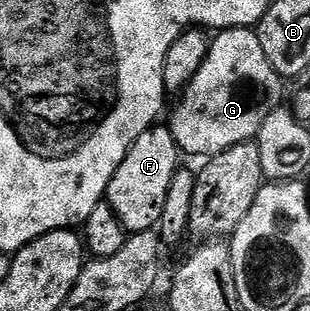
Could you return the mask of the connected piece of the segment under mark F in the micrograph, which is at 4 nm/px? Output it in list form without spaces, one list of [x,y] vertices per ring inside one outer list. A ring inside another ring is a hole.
[[[158,123],[135,139],[123,163],[119,163],[115,175],[111,175],[111,183],[105,192],[111,211],[119,215],[119,223],[123,223],[126,233],[130,235],[148,233],[158,228],[171,181],[179,168],[179,150],[173,138],[173,130],[166,126],[164,129],[163,125]]]

